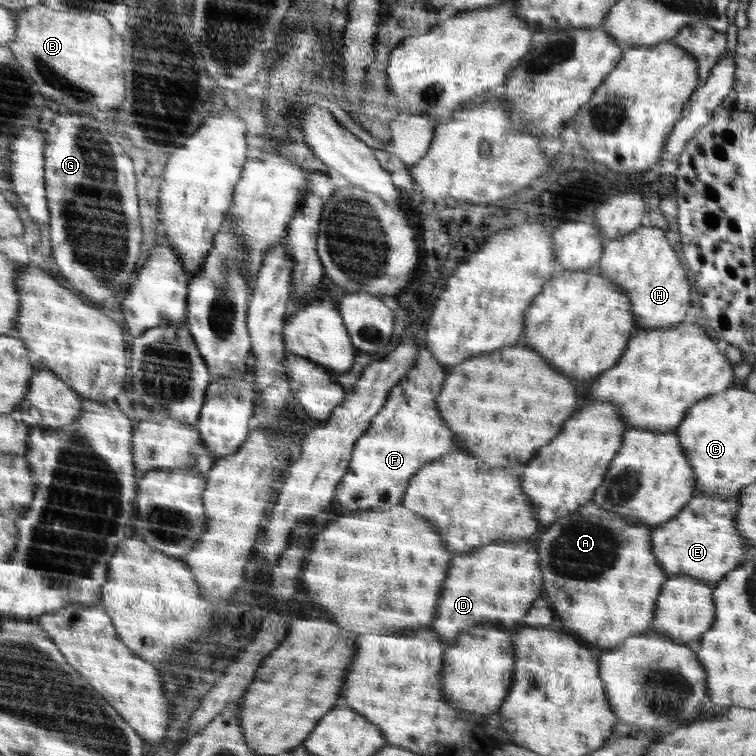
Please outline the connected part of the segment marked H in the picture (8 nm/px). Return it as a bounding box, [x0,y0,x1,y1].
[594,226,690,331]

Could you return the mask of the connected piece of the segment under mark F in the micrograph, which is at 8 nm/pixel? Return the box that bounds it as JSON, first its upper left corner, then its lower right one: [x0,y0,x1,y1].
[337,350,456,513]

